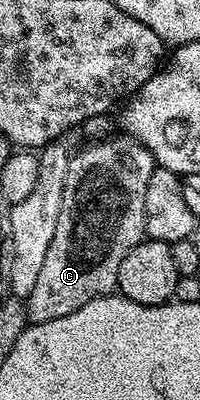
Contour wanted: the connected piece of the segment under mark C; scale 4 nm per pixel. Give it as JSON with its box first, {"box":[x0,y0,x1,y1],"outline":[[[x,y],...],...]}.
{"box":[27,134,155,324],"outline":[[[128,134],[89,144],[82,152],[74,151],[69,157],[67,182],[63,182],[63,206],[59,206],[59,223],[55,225],[55,238],[47,250],[47,259],[39,270],[35,290],[27,298],[27,316],[34,324],[63,318],[100,296],[112,296],[118,291],[117,279],[123,258],[146,239],[145,203],[147,184],[155,167],[151,155],[138,140]]]}

